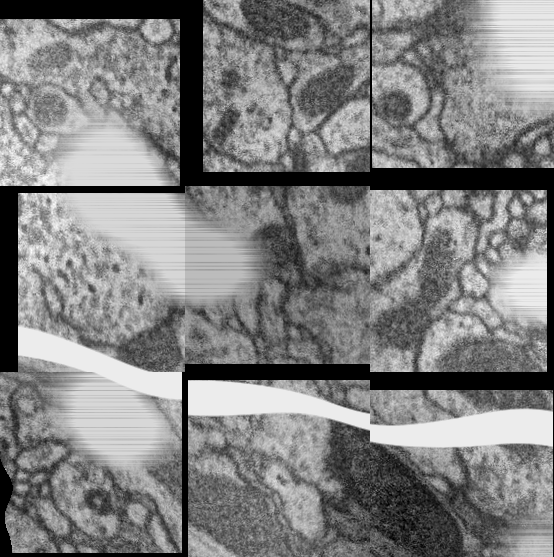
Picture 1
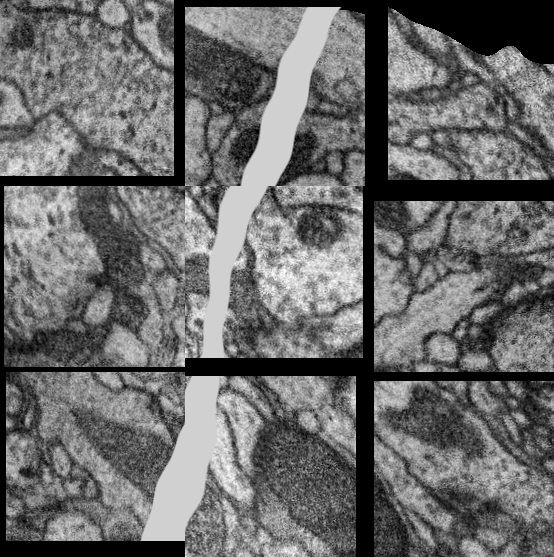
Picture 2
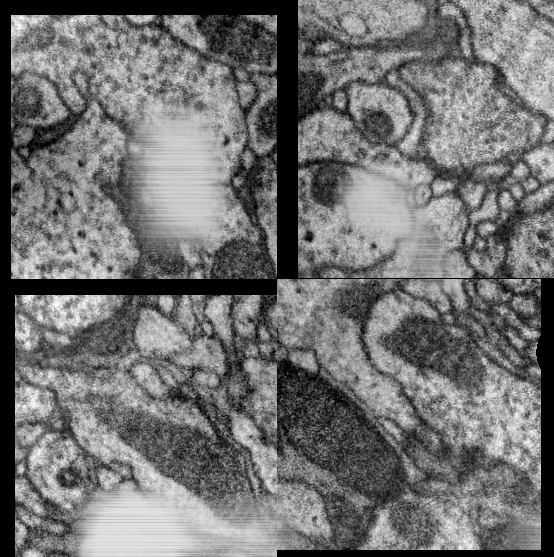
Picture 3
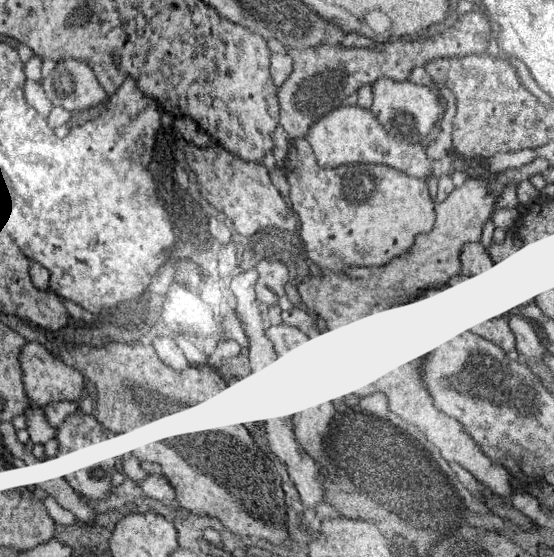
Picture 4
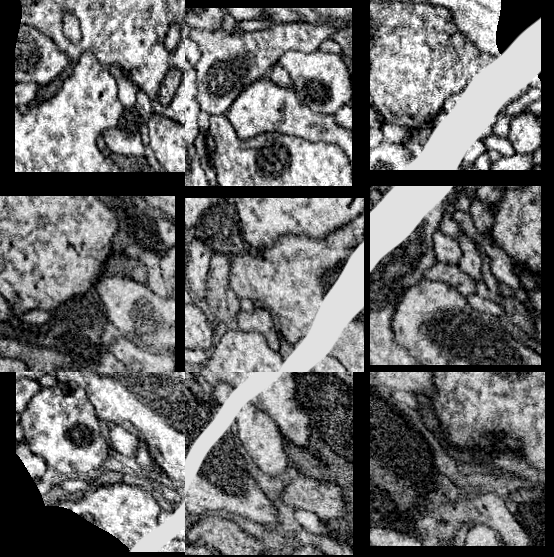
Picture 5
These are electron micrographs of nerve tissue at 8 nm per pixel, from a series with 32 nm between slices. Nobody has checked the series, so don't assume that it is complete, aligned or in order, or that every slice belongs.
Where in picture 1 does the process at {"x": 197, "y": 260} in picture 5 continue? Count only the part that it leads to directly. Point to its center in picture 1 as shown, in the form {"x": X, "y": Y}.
{"x": 246, "y": 300}

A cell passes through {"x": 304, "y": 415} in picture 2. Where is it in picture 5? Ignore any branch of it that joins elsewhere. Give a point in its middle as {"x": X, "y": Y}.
{"x": 328, "y": 368}

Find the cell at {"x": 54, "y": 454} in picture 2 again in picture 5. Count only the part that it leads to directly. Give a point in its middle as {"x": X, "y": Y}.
{"x": 123, "y": 443}

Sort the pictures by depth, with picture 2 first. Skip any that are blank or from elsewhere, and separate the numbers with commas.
2, 4, 3, 1, 5

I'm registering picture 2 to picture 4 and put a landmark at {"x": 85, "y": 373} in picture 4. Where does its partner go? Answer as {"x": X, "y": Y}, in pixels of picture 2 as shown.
{"x": 25, "y": 389}

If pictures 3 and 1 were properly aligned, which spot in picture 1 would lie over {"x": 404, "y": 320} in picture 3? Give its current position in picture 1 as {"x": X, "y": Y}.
{"x": 452, "y": 340}

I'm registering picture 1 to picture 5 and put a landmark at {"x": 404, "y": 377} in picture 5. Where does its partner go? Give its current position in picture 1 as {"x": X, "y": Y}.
{"x": 431, "y": 459}

